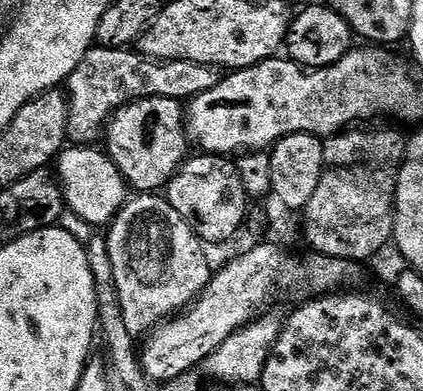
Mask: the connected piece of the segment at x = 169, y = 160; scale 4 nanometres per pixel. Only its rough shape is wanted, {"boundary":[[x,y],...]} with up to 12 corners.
{"boundary":[[138,98],[115,110],[104,152],[138,194],[188,157],[184,106]]}

